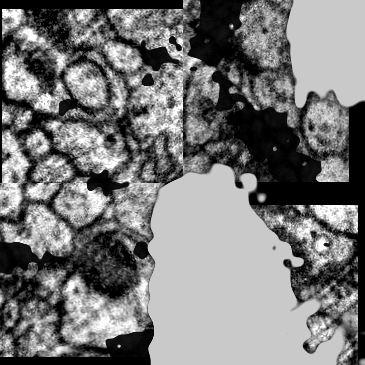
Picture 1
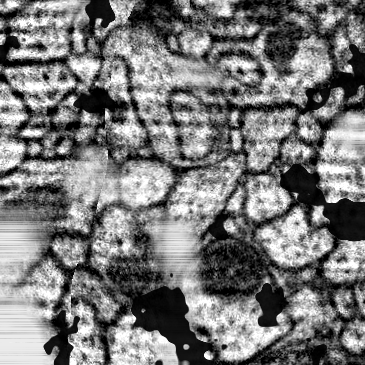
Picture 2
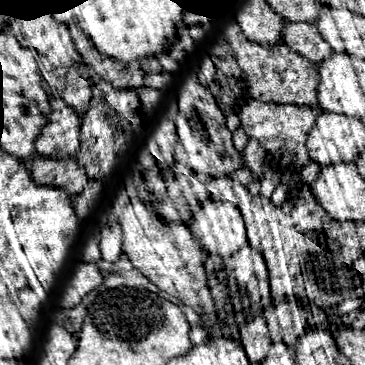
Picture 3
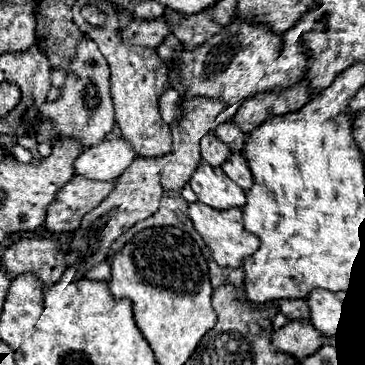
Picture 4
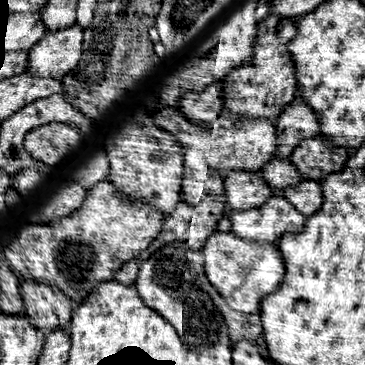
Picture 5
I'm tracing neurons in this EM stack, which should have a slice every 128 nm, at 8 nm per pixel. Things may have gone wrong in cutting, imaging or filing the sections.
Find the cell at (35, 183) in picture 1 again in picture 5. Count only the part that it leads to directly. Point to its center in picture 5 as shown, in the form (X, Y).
(306, 197)

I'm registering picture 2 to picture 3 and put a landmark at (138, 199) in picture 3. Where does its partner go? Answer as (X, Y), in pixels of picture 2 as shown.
(208, 169)

